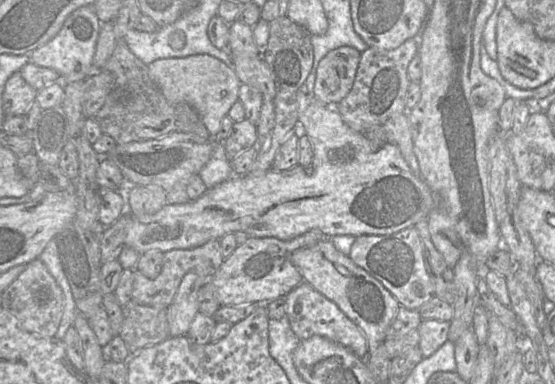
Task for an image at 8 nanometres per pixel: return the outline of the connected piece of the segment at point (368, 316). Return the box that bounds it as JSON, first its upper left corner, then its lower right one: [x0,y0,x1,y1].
[292,238,402,357]

